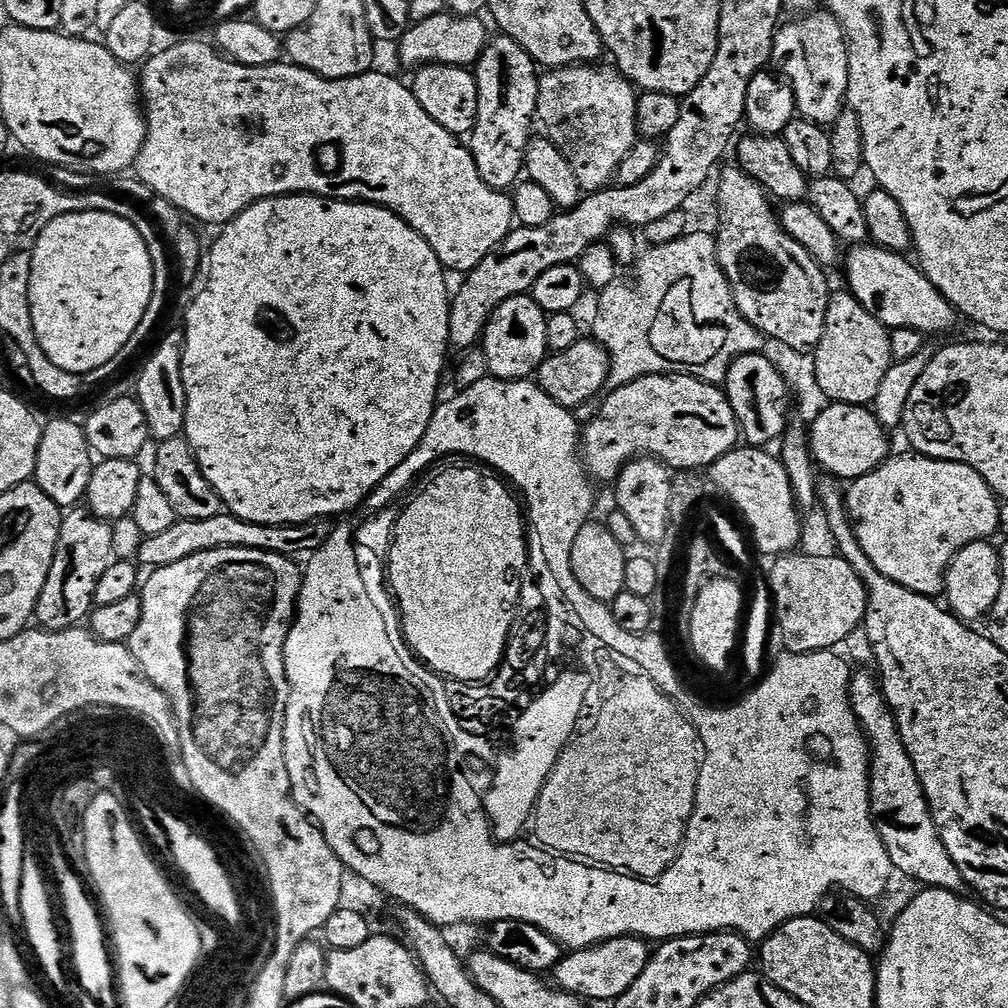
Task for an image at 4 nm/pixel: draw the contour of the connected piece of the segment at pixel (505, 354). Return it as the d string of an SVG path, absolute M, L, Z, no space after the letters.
M531 295L515 296L502 302L502 306L498 306L498 310L492 312L492 317L489 318L482 337L482 353L488 363L489 373L497 380L526 380L535 377L539 373L540 363L544 361L545 356L549 355L547 326L548 316Z

